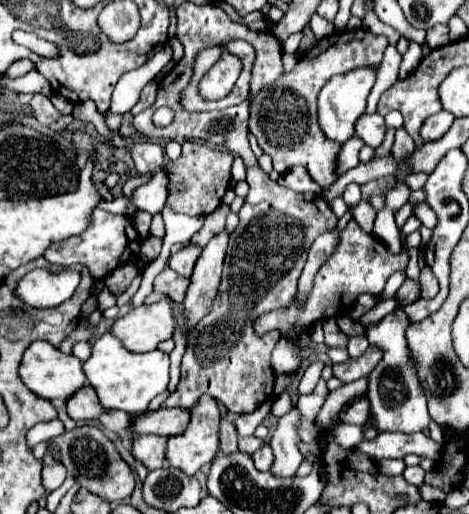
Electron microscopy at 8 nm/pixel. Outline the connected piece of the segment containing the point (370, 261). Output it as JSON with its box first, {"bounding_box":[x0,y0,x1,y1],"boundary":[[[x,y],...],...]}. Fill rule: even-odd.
{"bounding_box":[253,221,409,365],"boundary":[[[349,221],[345,231],[341,233],[339,247],[335,249],[335,253],[329,257],[329,261],[315,275],[313,289],[307,295],[307,301],[303,305],[293,301],[291,307],[287,307],[285,311],[267,313],[267,315],[255,319],[253,329],[255,329],[257,335],[265,335],[271,329],[281,331],[281,339],[285,339],[287,343],[293,345],[293,349],[301,355],[301,365],[303,365],[305,361],[309,361],[309,355],[313,353],[313,349],[309,349],[309,343],[311,343],[309,327],[313,323],[317,323],[321,319],[337,317],[339,313],[349,311],[349,307],[355,303],[355,299],[361,293],[381,293],[389,275],[395,269],[406,269],[408,262],[409,256],[407,253],[393,255],[389,249],[387,249],[387,253],[383,253],[383,243],[381,241],[377,241],[371,233],[365,233],[359,227],[357,221]],[[379,245],[381,245],[381,253],[377,253]]]}

